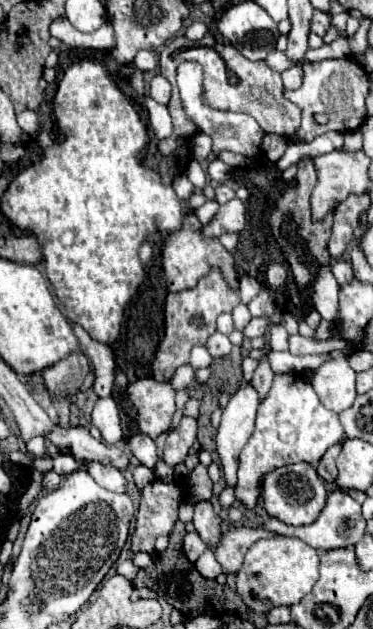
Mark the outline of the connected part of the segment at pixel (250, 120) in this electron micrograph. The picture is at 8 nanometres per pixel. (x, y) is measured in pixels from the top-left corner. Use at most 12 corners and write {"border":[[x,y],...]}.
{"border":[[185,60],[177,86],[187,116],[213,152],[257,156],[265,132],[245,112],[203,100],[203,70]]}

